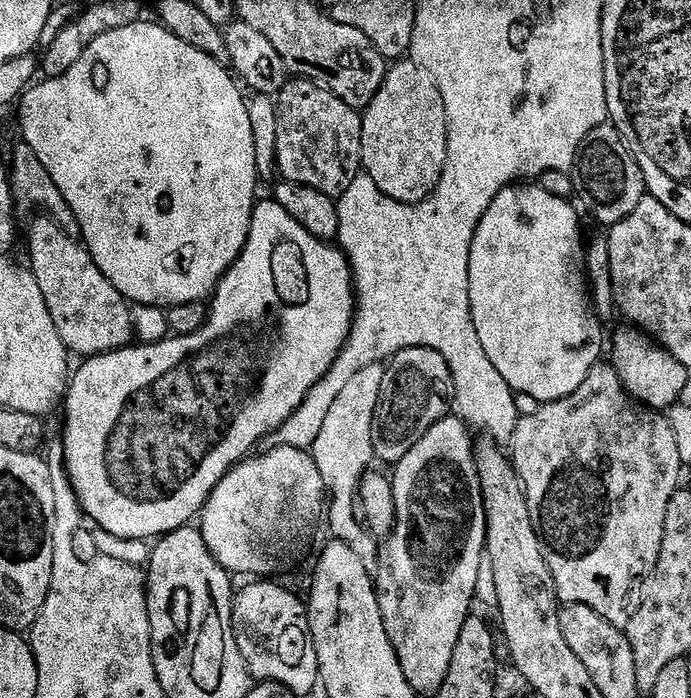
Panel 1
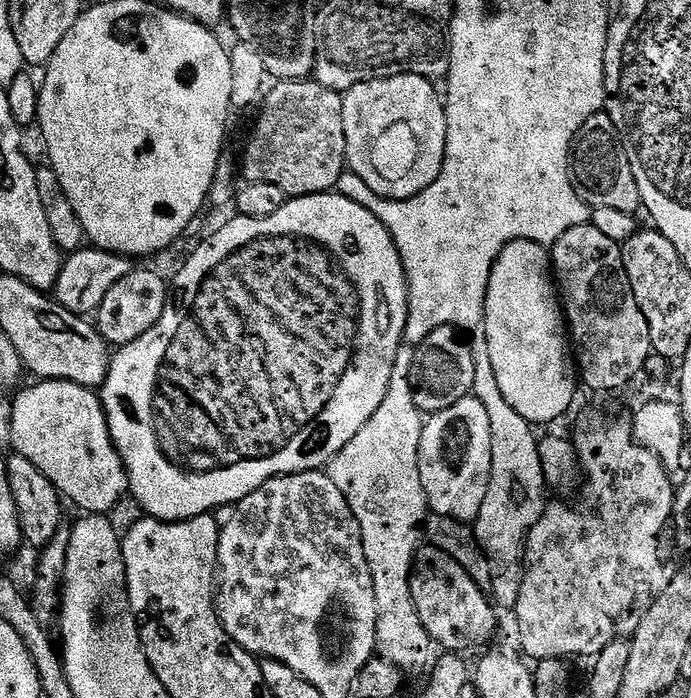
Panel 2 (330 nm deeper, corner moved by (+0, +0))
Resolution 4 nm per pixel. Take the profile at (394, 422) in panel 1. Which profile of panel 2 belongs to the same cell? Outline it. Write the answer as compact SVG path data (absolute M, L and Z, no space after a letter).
M451 324L438 326L426 339L415 345L410 370L410 386L414 394L414 406L418 406L421 414L441 412L454 402L466 398L474 386L474 354L471 343L463 332Z

